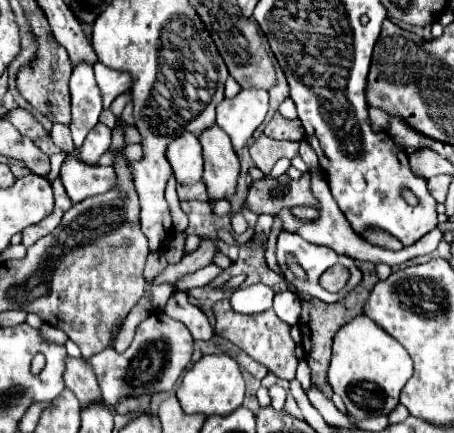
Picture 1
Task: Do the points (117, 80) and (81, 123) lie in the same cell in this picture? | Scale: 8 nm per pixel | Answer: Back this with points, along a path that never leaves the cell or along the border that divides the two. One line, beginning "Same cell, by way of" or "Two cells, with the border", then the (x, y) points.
Two cells, with the border (93, 66), (96, 83), (99, 87), (103, 99), (103, 109)

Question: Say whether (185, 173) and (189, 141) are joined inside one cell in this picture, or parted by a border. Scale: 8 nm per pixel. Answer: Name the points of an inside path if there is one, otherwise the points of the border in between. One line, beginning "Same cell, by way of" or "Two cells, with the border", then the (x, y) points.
Same cell, by way of (188, 157)

